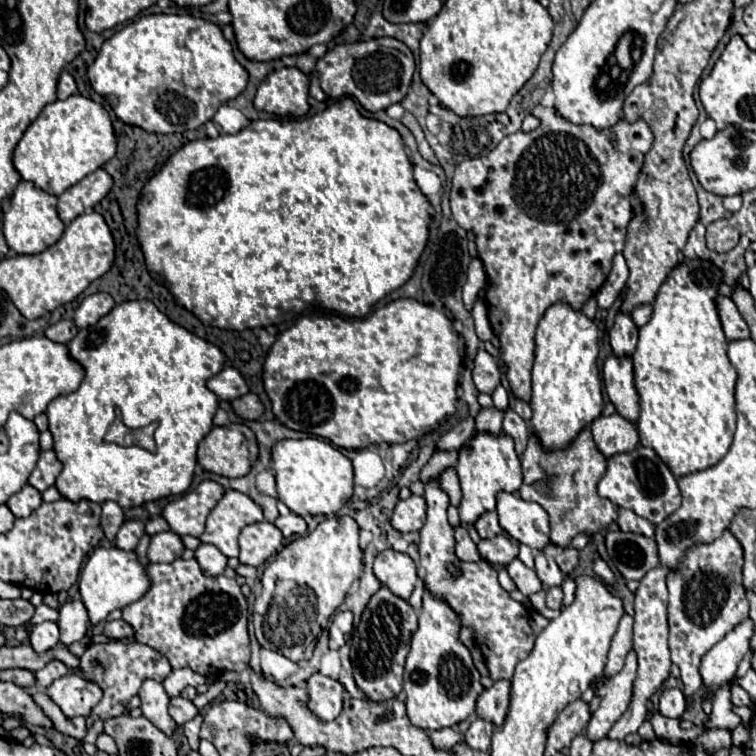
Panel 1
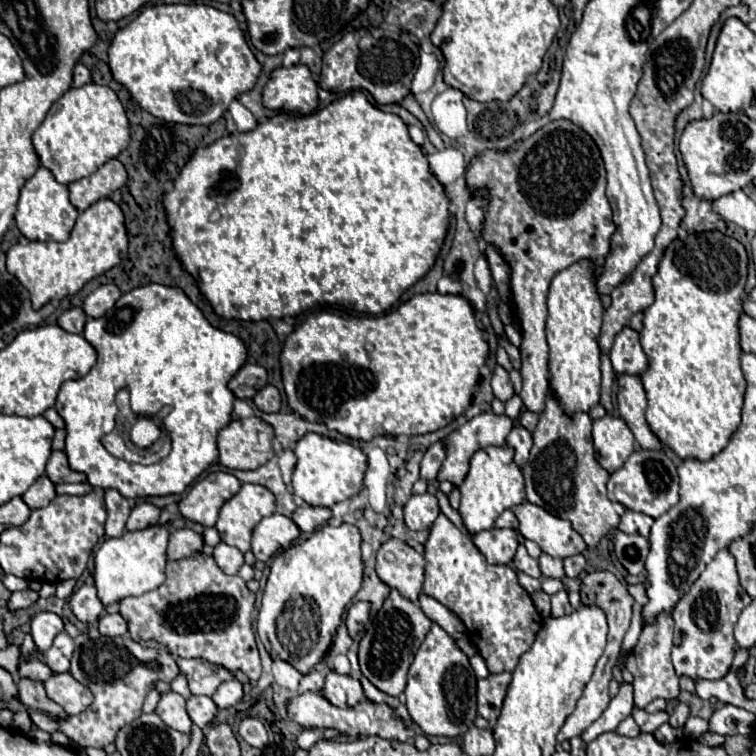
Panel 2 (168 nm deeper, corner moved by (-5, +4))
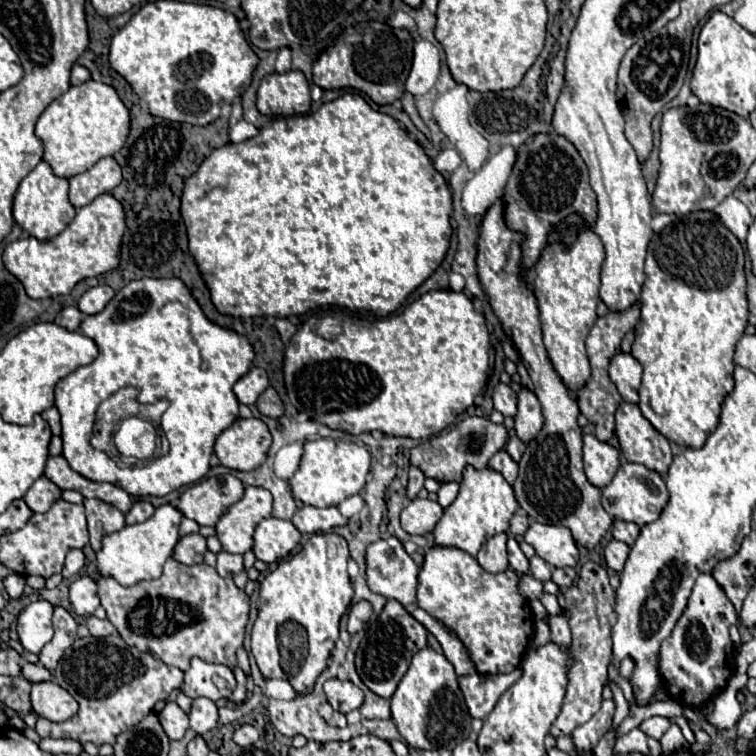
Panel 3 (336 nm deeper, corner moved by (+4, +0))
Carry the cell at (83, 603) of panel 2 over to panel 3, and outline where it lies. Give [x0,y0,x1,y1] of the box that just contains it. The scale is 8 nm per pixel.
[69,577,99,617]

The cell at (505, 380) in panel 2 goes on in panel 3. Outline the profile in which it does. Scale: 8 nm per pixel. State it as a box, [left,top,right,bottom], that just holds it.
[493,383,517,417]

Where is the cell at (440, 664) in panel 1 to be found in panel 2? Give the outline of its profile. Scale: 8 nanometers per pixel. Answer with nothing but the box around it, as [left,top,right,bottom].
[406,623,476,737]

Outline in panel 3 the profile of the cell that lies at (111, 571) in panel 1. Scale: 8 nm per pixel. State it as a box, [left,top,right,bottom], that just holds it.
[95,505,181,587]

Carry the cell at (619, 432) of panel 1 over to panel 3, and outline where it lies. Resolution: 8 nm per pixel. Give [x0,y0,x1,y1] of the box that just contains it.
[583,435,619,487]

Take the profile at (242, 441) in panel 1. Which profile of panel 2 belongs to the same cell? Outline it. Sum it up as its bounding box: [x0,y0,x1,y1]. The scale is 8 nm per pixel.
[218,417,274,469]

